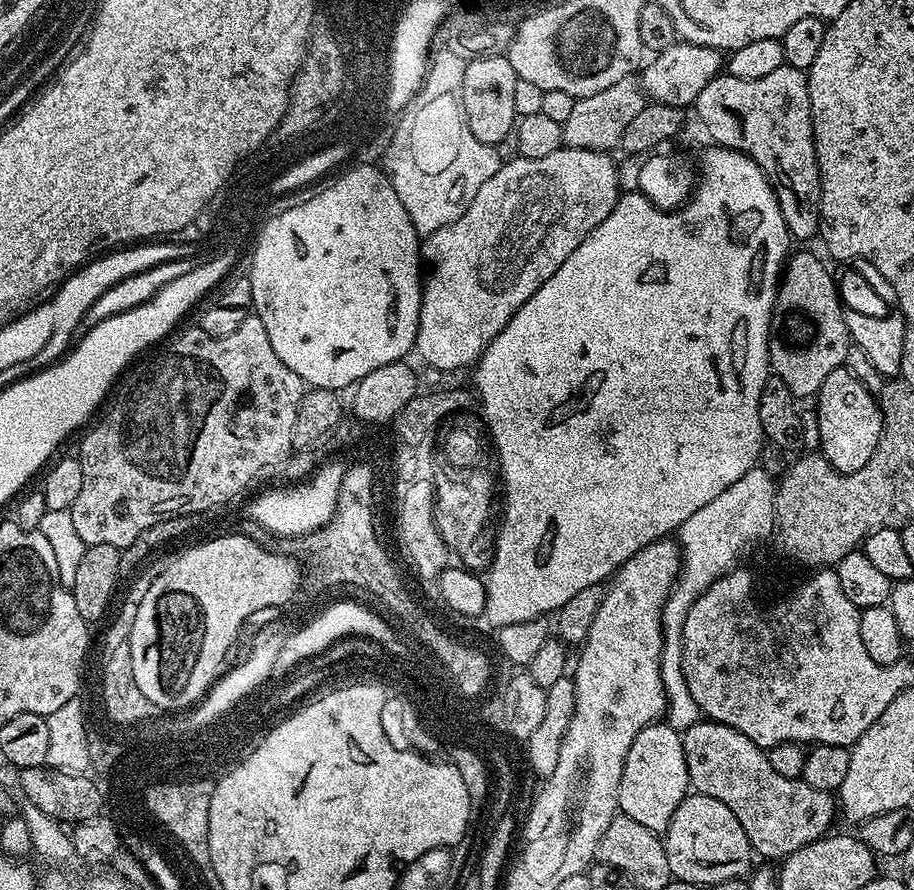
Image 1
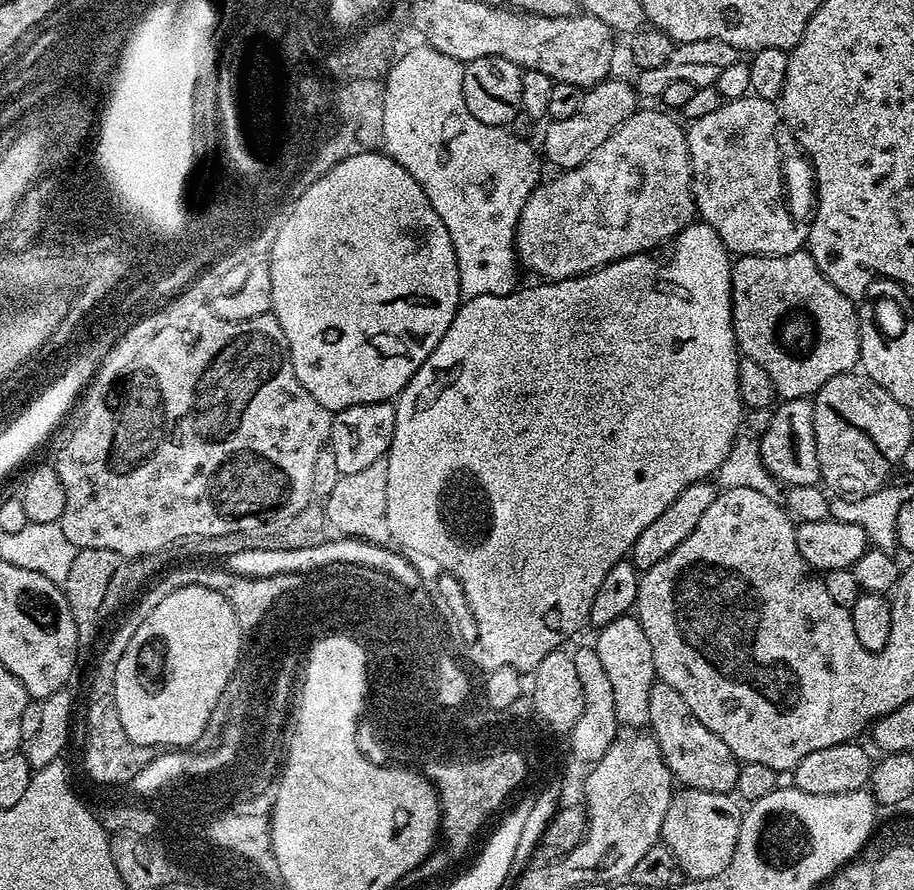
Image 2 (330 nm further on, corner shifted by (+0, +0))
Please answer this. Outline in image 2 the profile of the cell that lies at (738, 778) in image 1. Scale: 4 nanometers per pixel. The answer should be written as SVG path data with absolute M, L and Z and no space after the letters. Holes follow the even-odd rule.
M659 682L652 685L648 728L662 750L666 766L672 771L673 781L694 790L735 793L741 761L737 760L730 746L714 734L714 730L706 730L706 726L694 718L690 706L682 702L682 694L678 694L674 686Z

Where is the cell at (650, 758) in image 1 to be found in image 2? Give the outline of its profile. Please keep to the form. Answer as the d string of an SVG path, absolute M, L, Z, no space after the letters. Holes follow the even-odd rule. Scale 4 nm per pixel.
M635 615L614 618L606 626L595 633L594 647L598 658L602 658L602 667L606 669L606 678L610 678L610 686L614 689L614 710L617 721L632 730L648 728L650 714L650 690L657 683L658 677L654 666L654 654L650 650L650 638L646 638L646 630L642 630Z

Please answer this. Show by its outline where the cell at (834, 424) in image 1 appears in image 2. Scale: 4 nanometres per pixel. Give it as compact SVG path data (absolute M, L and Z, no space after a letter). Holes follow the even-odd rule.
M811 399L784 400L772 408L770 427L760 436L761 460L772 479L781 485L819 485L818 446L814 442L814 410Z

